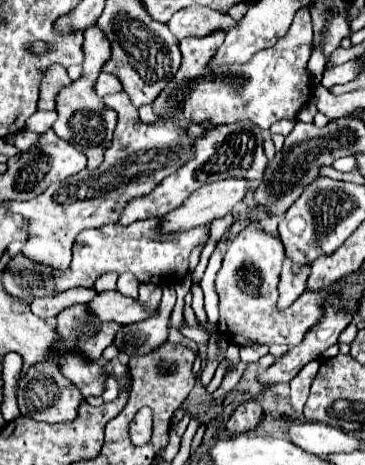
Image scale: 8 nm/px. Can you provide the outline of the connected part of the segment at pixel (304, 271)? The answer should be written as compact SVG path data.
M285 257L278 284L278 290L281 290L281 296L279 296L279 308L289 306L289 304L291 304L291 302L305 290L309 272L311 272L311 264L305 264L299 272L293 272L293 264L291 264L291 260Z

